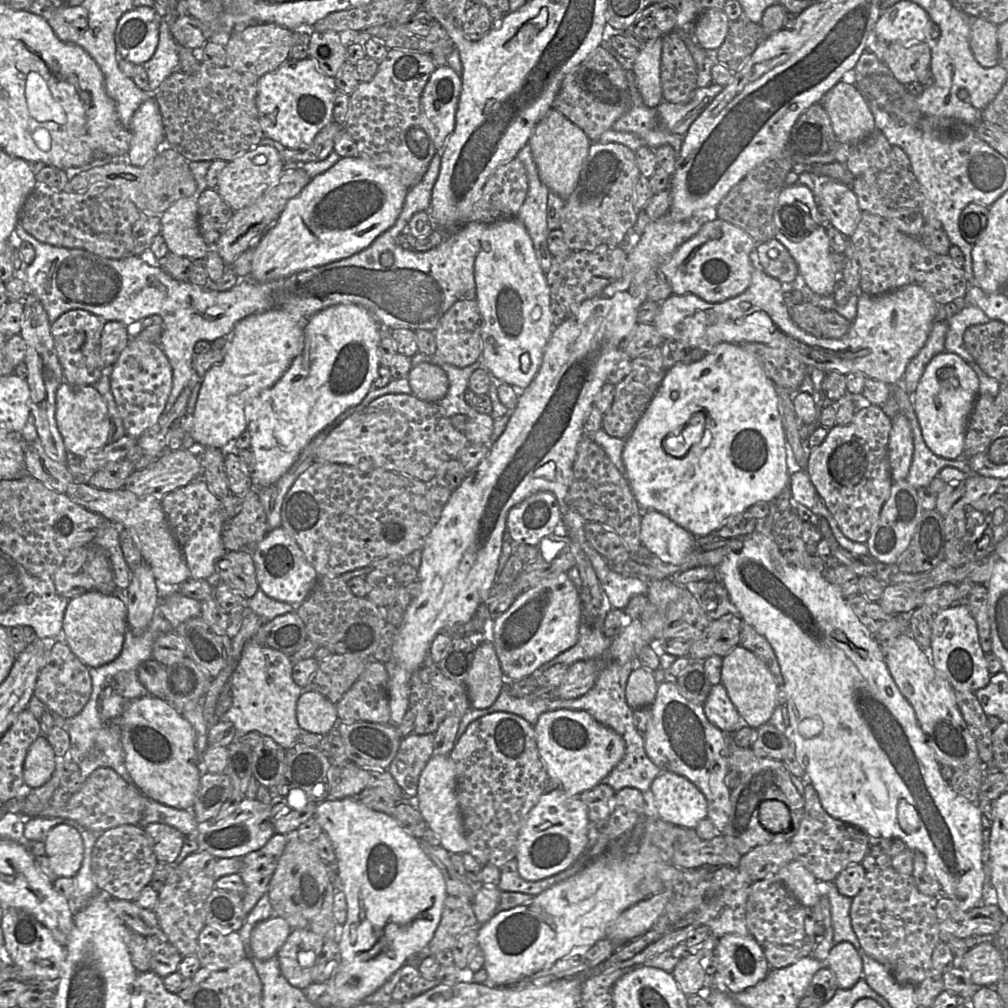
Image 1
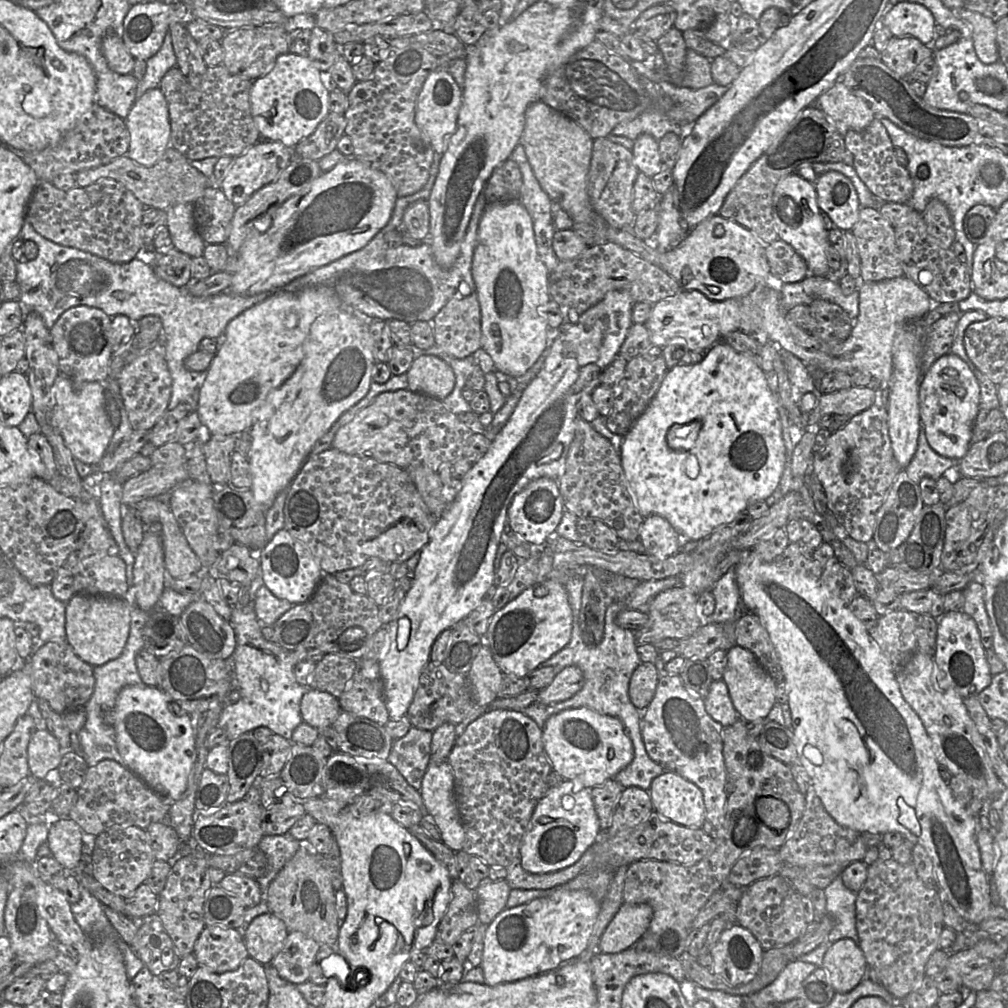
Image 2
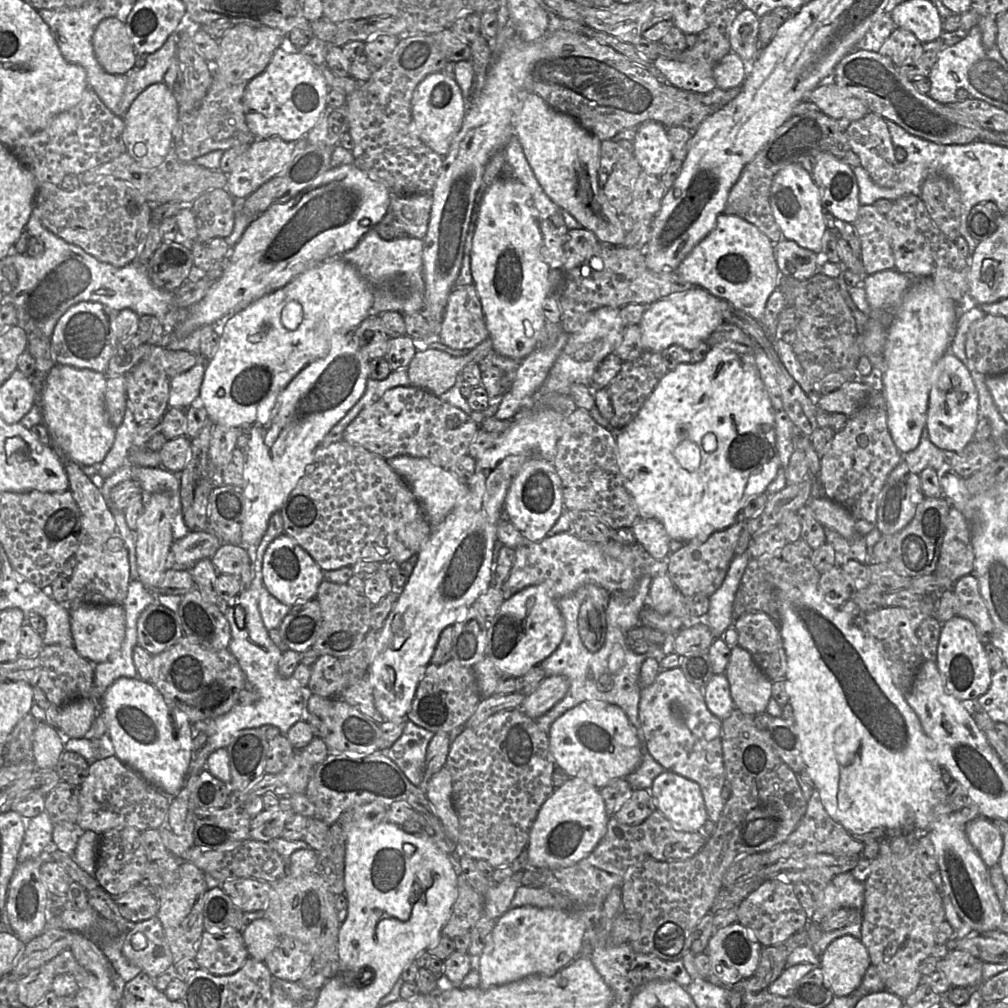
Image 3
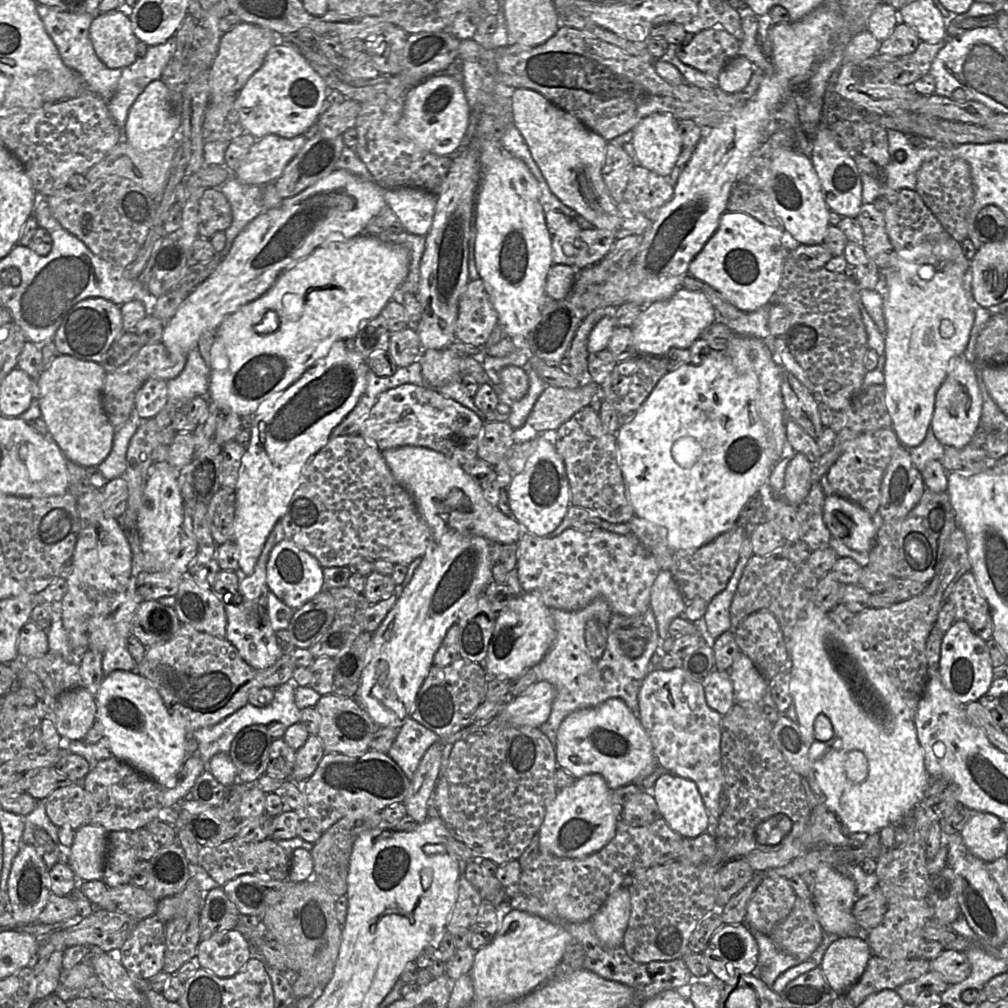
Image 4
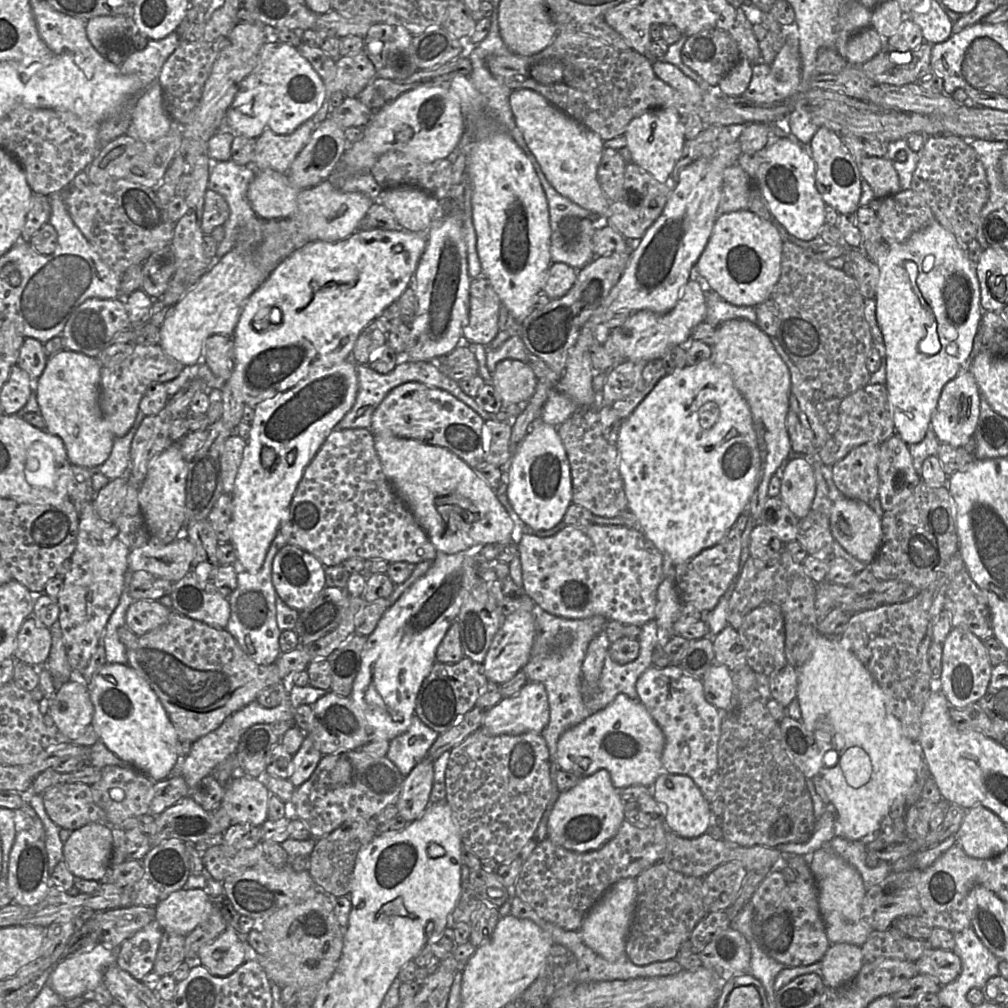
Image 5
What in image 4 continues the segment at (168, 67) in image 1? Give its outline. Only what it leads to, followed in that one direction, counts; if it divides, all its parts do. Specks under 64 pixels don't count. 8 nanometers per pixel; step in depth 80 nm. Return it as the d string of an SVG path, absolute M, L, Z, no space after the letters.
M173 35L170 38L168 38L166 42L162 44L148 46L146 55L144 57L137 57L137 59L131 65L122 68L122 74L119 78L115 94L113 95L111 100L108 101L107 107L116 125L123 131L123 139L124 139L124 127L130 107L133 105L137 97L143 92L143 90L150 82L160 79L164 68L174 58L175 50L176 50L176 36Z

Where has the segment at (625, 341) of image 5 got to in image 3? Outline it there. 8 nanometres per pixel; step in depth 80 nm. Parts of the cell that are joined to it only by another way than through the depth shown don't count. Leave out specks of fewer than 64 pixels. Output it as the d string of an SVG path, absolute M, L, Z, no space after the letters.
M700 287L671 293L646 305L647 308L638 324L644 350L663 352L671 345L679 345L692 351L725 322L727 305L726 300L717 298Z

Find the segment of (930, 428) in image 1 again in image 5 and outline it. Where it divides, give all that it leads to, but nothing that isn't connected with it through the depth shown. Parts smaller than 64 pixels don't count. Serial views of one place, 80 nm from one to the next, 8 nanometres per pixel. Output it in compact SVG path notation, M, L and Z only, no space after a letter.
M964 367L943 387L930 426L940 443L963 447L975 433L979 415L980 391L973 375Z

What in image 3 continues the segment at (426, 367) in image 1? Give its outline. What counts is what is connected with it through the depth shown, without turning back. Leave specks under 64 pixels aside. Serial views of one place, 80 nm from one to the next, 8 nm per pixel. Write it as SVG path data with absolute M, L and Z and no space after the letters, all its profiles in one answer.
M490 337L464 357L455 357L438 349L419 348L407 367L410 386L439 397L455 386L466 365L482 362L491 351Z

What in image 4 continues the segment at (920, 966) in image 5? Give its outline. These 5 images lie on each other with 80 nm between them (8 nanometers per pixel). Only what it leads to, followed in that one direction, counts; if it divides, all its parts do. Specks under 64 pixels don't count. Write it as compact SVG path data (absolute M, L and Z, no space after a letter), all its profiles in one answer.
M944 950L937 958L930 960L930 971L940 974L949 985L957 984L970 975L971 964L965 953Z

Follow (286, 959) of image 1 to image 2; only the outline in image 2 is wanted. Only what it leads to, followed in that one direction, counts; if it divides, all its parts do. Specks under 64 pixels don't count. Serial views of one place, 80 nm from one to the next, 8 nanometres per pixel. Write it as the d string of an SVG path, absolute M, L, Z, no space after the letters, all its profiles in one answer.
M289 932L281 951L270 963L280 977L293 984L302 984L309 981L310 969L316 959L321 945L302 932Z

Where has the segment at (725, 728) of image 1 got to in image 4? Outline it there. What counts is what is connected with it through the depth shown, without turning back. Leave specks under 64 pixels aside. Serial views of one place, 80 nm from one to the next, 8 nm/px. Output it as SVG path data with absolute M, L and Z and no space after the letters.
M714 669L702 685L708 706L725 715L734 704L733 685L728 671Z

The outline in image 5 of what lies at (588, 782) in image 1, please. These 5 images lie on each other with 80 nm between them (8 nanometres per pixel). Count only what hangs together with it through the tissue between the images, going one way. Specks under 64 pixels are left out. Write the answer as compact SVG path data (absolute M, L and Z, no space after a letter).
M619 693L614 701L564 732L557 745L561 770L588 777L600 769L610 773L616 789L654 784L664 769L661 762L665 738L662 730L638 699Z

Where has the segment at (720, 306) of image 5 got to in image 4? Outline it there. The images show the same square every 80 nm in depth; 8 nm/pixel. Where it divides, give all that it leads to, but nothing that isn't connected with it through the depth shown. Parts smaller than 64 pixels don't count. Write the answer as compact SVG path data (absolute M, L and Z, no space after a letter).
M769 304L753 312L744 312L739 318L727 319L717 314L715 322L726 324L736 335L753 336L764 341L771 353L774 352L774 337L768 328Z

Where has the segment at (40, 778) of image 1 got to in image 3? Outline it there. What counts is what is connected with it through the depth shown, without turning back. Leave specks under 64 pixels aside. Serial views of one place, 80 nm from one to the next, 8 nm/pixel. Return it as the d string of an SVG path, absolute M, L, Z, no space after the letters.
M38 722L33 734L33 761L37 769L55 769L64 752L57 729L46 722Z

